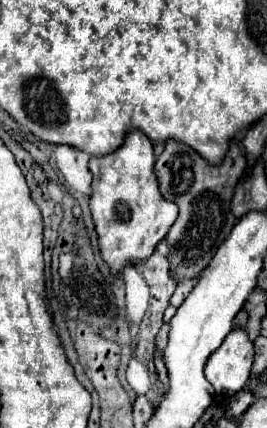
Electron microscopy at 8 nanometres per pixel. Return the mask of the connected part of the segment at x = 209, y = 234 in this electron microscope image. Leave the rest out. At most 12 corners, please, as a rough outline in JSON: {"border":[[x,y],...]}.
{"border":[[168,142],[154,164],[180,214],[166,236],[174,282],[198,278],[236,224],[246,158],[210,166]]}

